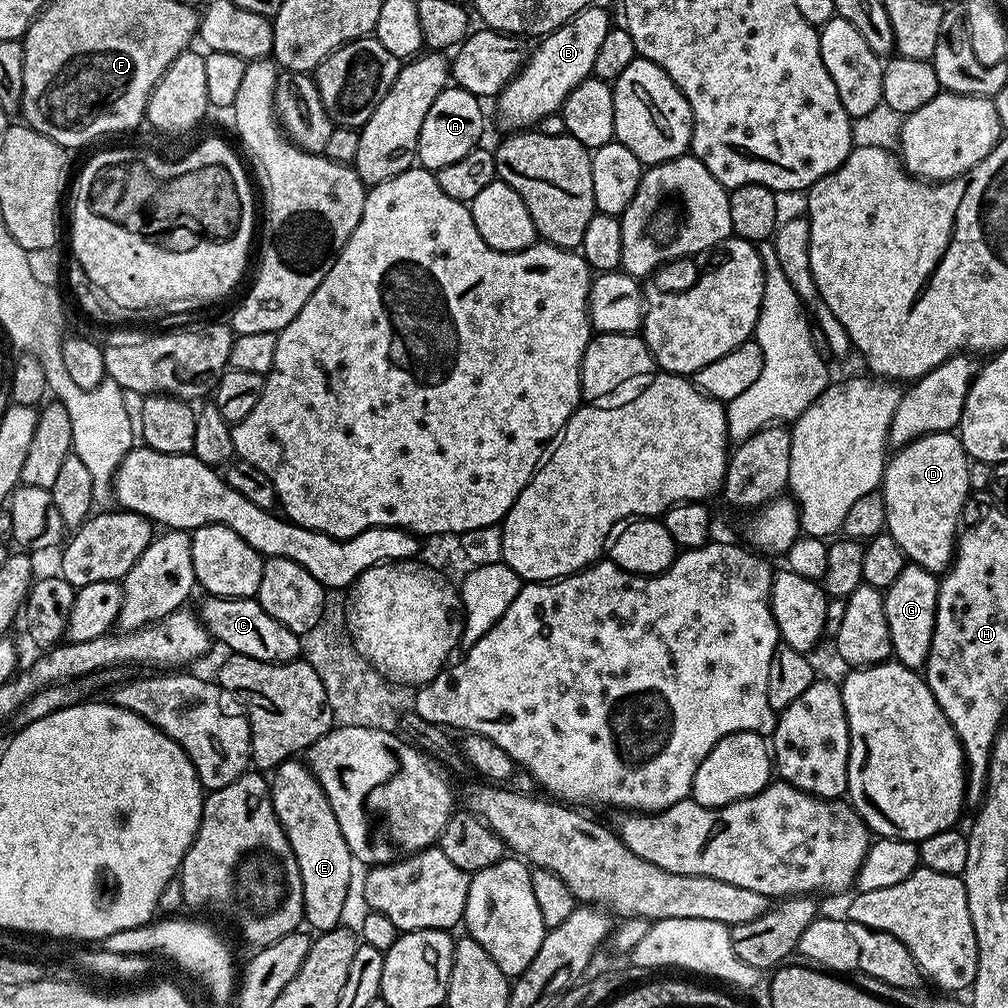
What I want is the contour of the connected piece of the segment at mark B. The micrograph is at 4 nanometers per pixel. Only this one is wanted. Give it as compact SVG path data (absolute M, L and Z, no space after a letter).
M589 6L583 8L576 16L569 18L565 24L558 26L547 36L539 41L540 49L533 51L529 55L528 61L524 63L524 68L508 85L500 91L500 95L495 97L496 112L500 115L502 123L508 130L528 130L539 125L541 119L546 115L554 115L563 109L566 98L583 81L592 76L594 58L598 58L598 49L602 47L609 28L613 27L614 20L608 17L608 12L604 8Z

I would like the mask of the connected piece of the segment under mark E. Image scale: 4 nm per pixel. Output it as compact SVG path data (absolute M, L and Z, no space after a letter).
M293 758L284 761L274 769L270 787L276 816L290 838L294 858L298 858L298 870L302 874L302 894L304 895L303 923L317 933L328 932L341 927L344 907L348 904L348 891L352 888L352 867L354 861L342 830L338 830L338 818L330 810L330 802L322 786L314 778L307 763Z

